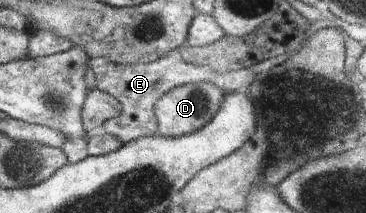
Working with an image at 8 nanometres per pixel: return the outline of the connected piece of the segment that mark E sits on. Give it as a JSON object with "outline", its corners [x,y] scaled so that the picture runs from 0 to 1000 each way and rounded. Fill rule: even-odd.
{"outline":[[[481,244],[396,300],[331,300],[273,263],[251,268],[240,300],[257,333],[260,404],[273,427],[311,451],[331,493],[328,531],[287,568],[279,615],[306,629],[339,676],[393,638],[432,634],[432,582],[423,568],[418,502],[432,460],[470,413],[503,394],[568,385],[590,394],[615,437],[650,432],[669,418],[675,380],[686,371],[669,329],[607,352],[579,338],[574,319],[516,300]]]}

